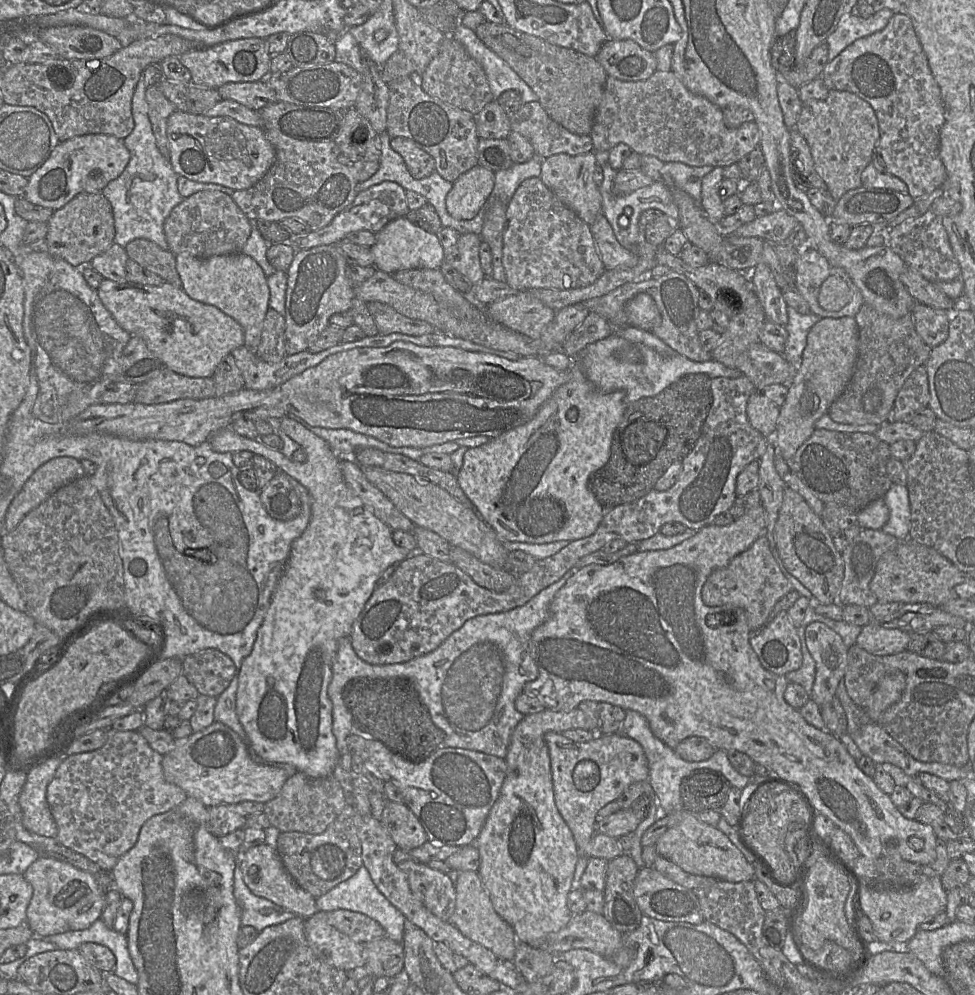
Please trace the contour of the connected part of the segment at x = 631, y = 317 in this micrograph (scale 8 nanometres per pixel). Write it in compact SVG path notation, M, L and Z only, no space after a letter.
M639 293L625 305L628 324L652 332L661 324L661 314L654 299L647 293Z

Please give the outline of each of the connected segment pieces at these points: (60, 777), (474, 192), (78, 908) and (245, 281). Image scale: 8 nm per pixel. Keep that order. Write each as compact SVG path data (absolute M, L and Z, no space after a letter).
M110 728L106 733L107 739L101 748L62 759L47 786L46 799L58 827L57 841L111 873L120 857L136 844L142 825L152 816L178 806L188 795L180 787L165 780L163 755L153 750L139 731Z
M477 165L461 174L446 196L446 209L457 220L473 219L490 196L495 172Z
M40 857L23 874L33 888L26 922L34 935L47 937L89 928L100 919L106 890L94 875L50 857Z
M243 252L209 258L180 253L175 256L175 260L181 288L185 293L194 300L216 306L236 320L244 330L244 346L256 353L270 298L267 276L260 265Z

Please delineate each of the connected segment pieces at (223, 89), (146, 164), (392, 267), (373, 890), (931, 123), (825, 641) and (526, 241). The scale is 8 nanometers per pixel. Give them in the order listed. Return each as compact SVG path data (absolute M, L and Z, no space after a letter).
M263 80L226 83L217 90L222 100L233 100L255 111L277 102L275 91Z
M141 75L131 103L134 129L123 139L130 152L130 159L123 172L111 180L101 191L110 202L115 236L114 242L125 247L130 241L145 238L153 241L162 249L169 249L164 234L164 221L179 204L183 197L177 187L178 174L173 170L170 161L159 151L152 126L148 117L148 104L145 98L146 85Z
M399 217L376 233L376 243L370 248L377 270L389 274L411 269L440 269L446 251L436 234L416 226L408 218Z
M364 865L352 877L316 898L316 907L318 911L326 912L338 909L360 912L377 921L384 928L386 937L396 942L403 940L406 917L377 889Z
M894 13L887 25L880 31L855 40L847 46L838 56L828 62L821 75L828 90L848 91L856 94L870 104L875 112L879 125L879 140L874 148L873 163L880 172L885 172L901 179L908 187L908 194L914 199L927 197L937 188L942 187L946 179L946 170L940 158L940 131L945 123L945 109L940 88L930 70L927 57L914 30L912 21L907 14Z
M818 621L806 627L805 641L816 670L811 699L821 706L836 696L847 667L848 647L835 631Z
M540 177L525 179L507 205L502 263L506 274L506 283L519 292L533 288L584 288L594 283L605 271L590 231L590 225L564 205L543 184Z

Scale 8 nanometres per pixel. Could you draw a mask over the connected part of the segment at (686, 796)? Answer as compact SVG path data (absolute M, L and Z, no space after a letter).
M699 769L686 776L680 785L683 808L698 814L718 810L727 801L731 784L720 772Z

